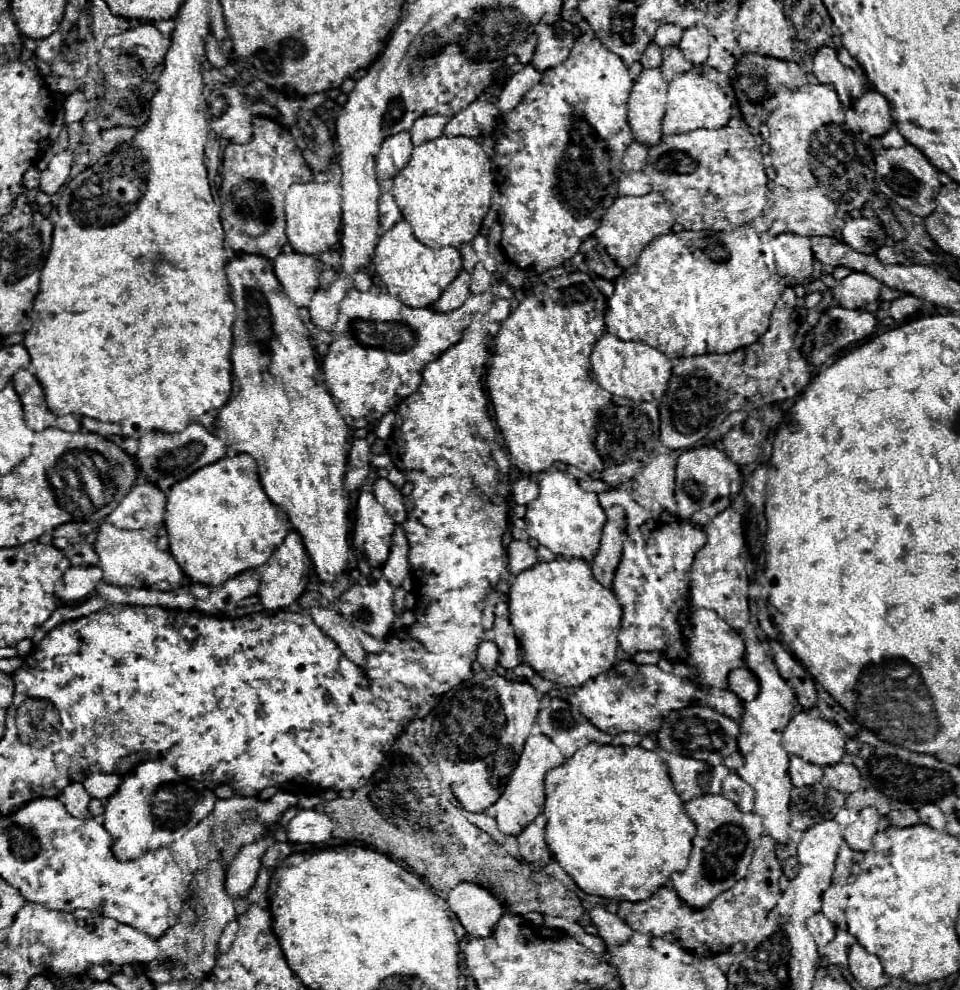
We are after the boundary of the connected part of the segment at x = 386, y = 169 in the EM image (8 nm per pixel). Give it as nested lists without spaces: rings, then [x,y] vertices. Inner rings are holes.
[[[396,132],[388,136],[378,150],[376,156],[376,174],[380,178],[392,178],[400,168],[408,164],[408,158],[412,154],[412,140],[408,132]]]

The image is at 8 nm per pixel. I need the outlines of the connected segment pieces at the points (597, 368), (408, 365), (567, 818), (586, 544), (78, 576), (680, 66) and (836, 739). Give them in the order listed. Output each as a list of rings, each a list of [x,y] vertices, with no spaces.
[[[604,334],[602,338],[596,340],[596,344],[590,352],[590,370],[602,390],[606,390],[608,394],[632,400],[632,402],[660,400],[664,396],[668,380],[672,376],[670,362],[658,350],[654,350],[646,344],[640,344],[640,342],[616,340],[608,334]]]
[[[354,288],[348,290],[344,300],[340,302],[336,326],[332,326],[332,330],[330,330],[334,340],[328,348],[328,354],[322,360],[324,380],[326,380],[326,386],[334,398],[334,404],[340,412],[342,420],[354,428],[366,426],[366,424],[360,424],[360,414],[364,414],[366,410],[384,414],[394,404],[398,404],[402,398],[412,394],[422,382],[422,370],[434,358],[438,358],[440,352],[450,348],[452,344],[456,344],[472,324],[478,324],[480,320],[484,320],[492,300],[494,300],[494,296],[490,292],[470,294],[464,300],[464,306],[458,306],[456,310],[450,310],[450,312],[438,312],[432,308],[404,306],[388,294],[374,296],[370,292],[358,292]]]
[[[586,742],[578,746],[570,758],[546,772],[544,790],[544,844],[562,872],[566,872],[584,894],[640,902],[664,886],[672,872],[682,872],[688,866],[696,826],[686,816],[684,802],[672,786],[668,764],[656,750]]]
[[[566,470],[544,474],[544,478],[540,480],[540,492],[532,502],[526,504],[524,514],[526,532],[534,536],[542,546],[546,546],[552,554],[572,556],[586,562],[590,562],[598,552],[604,522],[606,514],[598,504],[598,496],[594,492],[582,490],[574,476]]]
[[[72,566],[64,572],[60,582],[56,582],[56,598],[66,602],[82,600],[104,582],[104,572],[98,566]]]
[[[666,46],[662,50],[662,58],[664,60],[662,60],[660,70],[662,70],[662,74],[664,74],[666,80],[670,80],[672,76],[676,76],[676,74],[686,72],[686,70],[692,68],[692,62],[688,62],[684,58],[684,54],[682,54],[682,50],[678,46]]]
[[[800,710],[786,726],[782,746],[792,756],[818,766],[828,766],[840,760],[844,752],[844,736],[834,724],[814,716],[812,712]]]

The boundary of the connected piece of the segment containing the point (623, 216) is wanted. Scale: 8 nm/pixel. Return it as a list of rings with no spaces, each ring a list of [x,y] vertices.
[[[648,192],[642,196],[618,196],[614,198],[612,206],[608,208],[606,216],[602,218],[602,222],[596,228],[596,238],[600,240],[600,244],[604,246],[604,250],[608,250],[608,256],[622,268],[628,268],[634,264],[638,252],[644,248],[644,244],[648,244],[654,236],[660,234],[668,234],[672,230],[674,224],[674,214],[668,208],[668,202],[664,200],[664,196],[660,196],[658,192]]]

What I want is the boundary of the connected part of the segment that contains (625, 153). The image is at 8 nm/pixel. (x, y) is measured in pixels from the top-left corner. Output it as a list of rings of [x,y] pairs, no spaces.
[[[632,140],[632,142],[622,150],[622,164],[624,164],[624,172],[640,170],[646,162],[648,162],[648,146],[644,146],[642,142]]]

